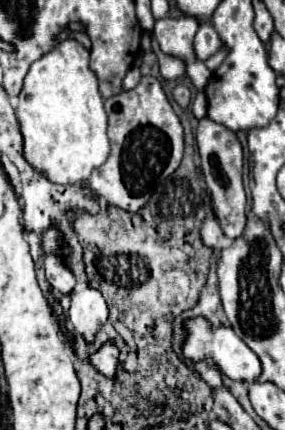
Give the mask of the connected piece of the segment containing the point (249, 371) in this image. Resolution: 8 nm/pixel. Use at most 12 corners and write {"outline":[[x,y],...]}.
{"outline":[[187,320],[183,354],[231,380],[261,374],[257,354],[231,328]]}

